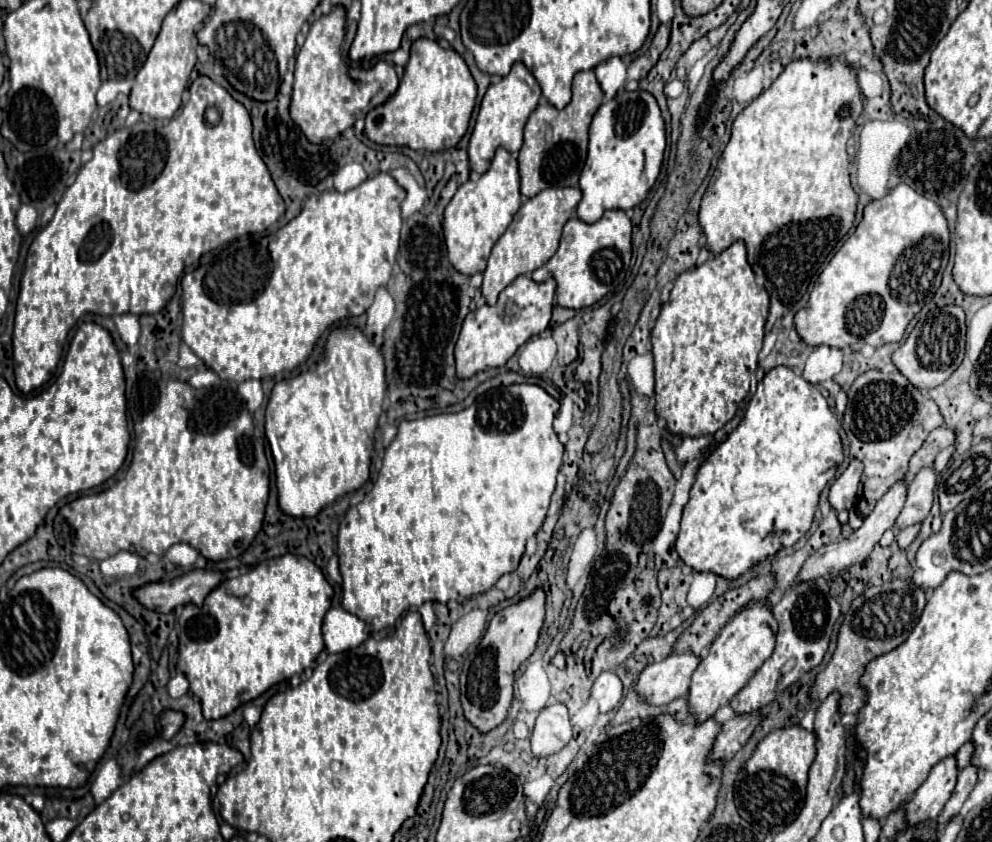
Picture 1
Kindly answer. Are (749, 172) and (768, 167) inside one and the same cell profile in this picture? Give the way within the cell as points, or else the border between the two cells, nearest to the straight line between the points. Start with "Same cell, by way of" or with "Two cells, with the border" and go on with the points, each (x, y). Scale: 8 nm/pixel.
Same cell, by way of (758, 172)

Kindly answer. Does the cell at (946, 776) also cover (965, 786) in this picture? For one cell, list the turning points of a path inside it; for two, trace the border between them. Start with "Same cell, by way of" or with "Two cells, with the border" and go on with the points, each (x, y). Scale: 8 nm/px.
Two cells, with the border (936, 819), (939, 818), (939, 814), (944, 810), (945, 804), (950, 800), (956, 788), (958, 775), (961, 770)

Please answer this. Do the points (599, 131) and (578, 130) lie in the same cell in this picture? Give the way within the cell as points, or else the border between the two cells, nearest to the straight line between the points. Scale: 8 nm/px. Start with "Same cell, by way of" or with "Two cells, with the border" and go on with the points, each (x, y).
Two cells, with the border (579, 188), (580, 175), (588, 156), (590, 125), (594, 115), (596, 115), (598, 109), (607, 99)

